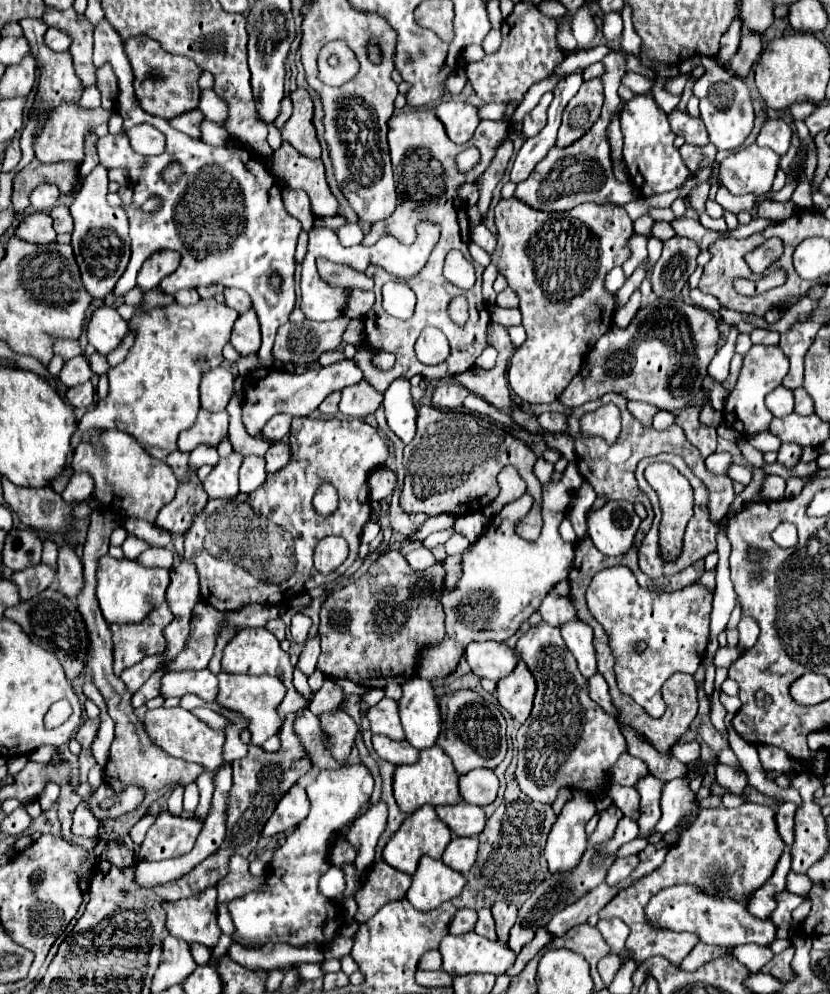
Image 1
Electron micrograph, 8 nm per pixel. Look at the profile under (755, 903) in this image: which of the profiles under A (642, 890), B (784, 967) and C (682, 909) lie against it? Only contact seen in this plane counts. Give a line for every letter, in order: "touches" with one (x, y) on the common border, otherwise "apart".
A: touches (768, 878)
B: apart
C: touches (755, 915)

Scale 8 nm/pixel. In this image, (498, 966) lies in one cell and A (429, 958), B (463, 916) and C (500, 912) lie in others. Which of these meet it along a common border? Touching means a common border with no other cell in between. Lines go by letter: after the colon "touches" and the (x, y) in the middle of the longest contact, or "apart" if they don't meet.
A: touches (441, 957)
B: touches (461, 933)
C: touches (501, 943)

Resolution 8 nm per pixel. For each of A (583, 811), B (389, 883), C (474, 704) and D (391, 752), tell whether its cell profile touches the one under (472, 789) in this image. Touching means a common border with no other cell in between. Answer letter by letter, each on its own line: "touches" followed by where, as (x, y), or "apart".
A: apart
B: apart
C: touches (476, 767)
D: apart

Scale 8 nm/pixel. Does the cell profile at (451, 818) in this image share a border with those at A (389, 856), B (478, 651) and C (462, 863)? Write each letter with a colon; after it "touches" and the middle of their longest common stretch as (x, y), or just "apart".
A: touches (443, 821)
B: apart
C: touches (465, 836)

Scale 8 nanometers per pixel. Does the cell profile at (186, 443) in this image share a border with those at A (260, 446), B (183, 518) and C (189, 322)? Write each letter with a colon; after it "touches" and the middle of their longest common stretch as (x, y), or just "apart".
A: touches (228, 420)
B: touches (183, 451)
C: touches (187, 429)

